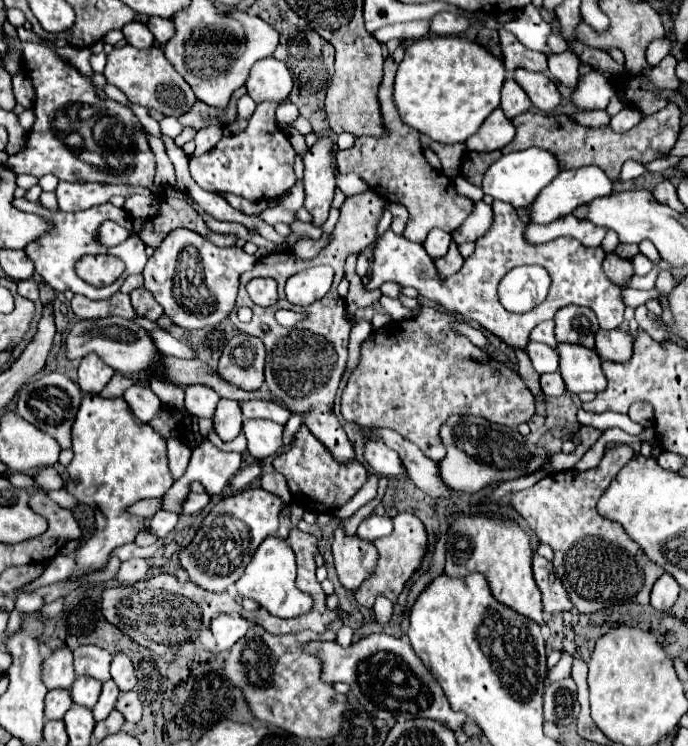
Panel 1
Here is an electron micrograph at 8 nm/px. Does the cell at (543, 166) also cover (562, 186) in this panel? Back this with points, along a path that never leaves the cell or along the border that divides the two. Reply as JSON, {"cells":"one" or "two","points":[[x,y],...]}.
{"cells":"two","points":[[528,208],[537,201],[541,191],[546,189],[546,186],[549,186],[554,181],[554,178],[558,177],[561,170]]}

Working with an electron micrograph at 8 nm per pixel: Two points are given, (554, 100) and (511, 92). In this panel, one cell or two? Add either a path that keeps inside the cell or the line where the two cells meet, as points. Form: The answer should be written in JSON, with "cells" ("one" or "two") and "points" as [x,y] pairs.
{"cells":"two","points":[[512,75],[514,77],[514,80],[522,87],[522,90],[526,92],[528,98],[530,98],[530,100],[532,101],[533,110]]}

